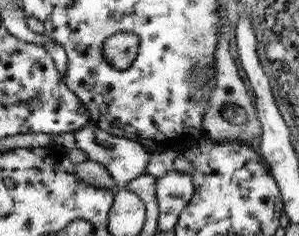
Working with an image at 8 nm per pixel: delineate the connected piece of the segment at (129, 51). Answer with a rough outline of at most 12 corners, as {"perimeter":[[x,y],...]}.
{"perimeter":[[116,32],[102,42],[108,65],[122,71],[138,51],[138,35]]}

